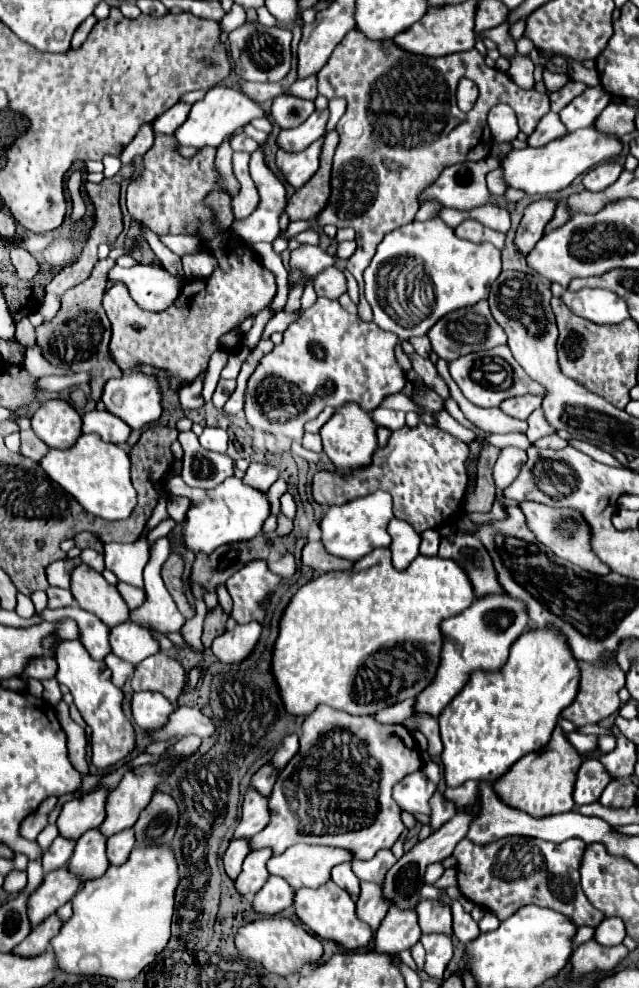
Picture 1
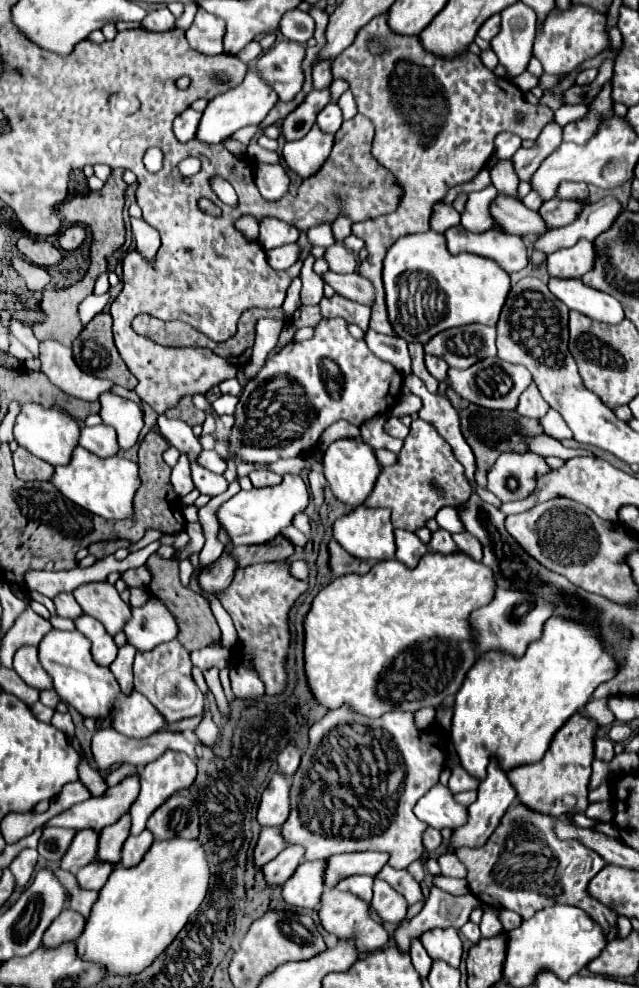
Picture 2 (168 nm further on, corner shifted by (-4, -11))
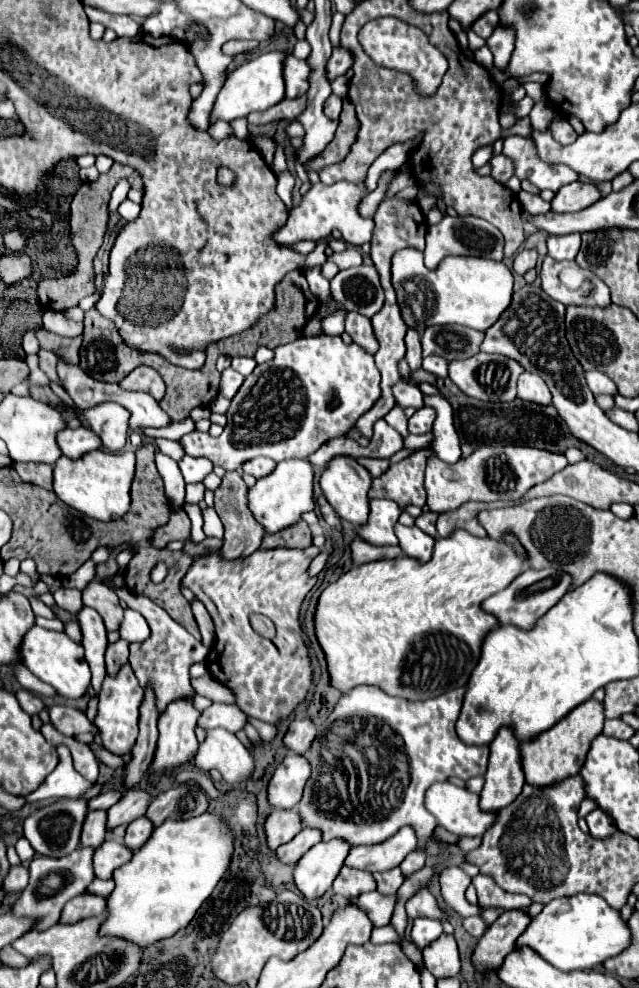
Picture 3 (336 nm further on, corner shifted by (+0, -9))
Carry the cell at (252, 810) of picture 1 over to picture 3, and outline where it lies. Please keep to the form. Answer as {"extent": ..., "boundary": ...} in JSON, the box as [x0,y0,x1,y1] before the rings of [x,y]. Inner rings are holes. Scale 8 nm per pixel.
{"extent":[268,752,310,808],"boundary":[[[288,752],[282,764],[276,768],[270,786],[268,800],[274,808],[294,808],[300,802],[306,780],[310,778],[310,764],[306,756]]]}

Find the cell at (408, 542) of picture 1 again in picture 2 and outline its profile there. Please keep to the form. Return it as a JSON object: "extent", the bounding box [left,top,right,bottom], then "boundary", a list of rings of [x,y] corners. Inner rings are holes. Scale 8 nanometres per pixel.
{"extent":[394,530,428,568],"boundary":[[[394,530],[396,534],[396,558],[406,564],[408,568],[416,568],[418,560],[424,556],[424,552],[428,552],[428,548],[420,542],[420,538],[414,532],[406,532],[406,530]]]}

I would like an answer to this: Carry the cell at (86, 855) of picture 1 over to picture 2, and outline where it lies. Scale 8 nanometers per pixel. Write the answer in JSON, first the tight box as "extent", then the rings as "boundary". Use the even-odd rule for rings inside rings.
{"extent":[96,814,130,862],"boundary":[[[124,814],[116,824],[106,826],[100,830],[100,842],[98,842],[98,854],[96,858],[104,858],[104,862],[120,862],[120,850],[124,840],[130,832],[130,816]]]}

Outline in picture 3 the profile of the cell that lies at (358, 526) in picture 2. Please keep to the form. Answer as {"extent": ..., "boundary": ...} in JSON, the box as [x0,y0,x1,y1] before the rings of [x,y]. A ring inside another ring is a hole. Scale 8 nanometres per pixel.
{"extent":[358,500,402,546],"boundary":[[[370,500],[370,518],[368,524],[364,524],[358,534],[376,546],[396,546],[396,534],[394,524],[398,522],[402,510],[392,500]]]}

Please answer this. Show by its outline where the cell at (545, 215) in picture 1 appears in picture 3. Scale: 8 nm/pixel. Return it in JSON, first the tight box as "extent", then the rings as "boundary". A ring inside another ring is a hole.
{"extent":[552,182,600,212],"boundary":[[[572,182],[562,186],[554,200],[552,210],[554,212],[578,212],[588,206],[592,206],[596,200],[600,200],[600,190],[592,182]]]}

